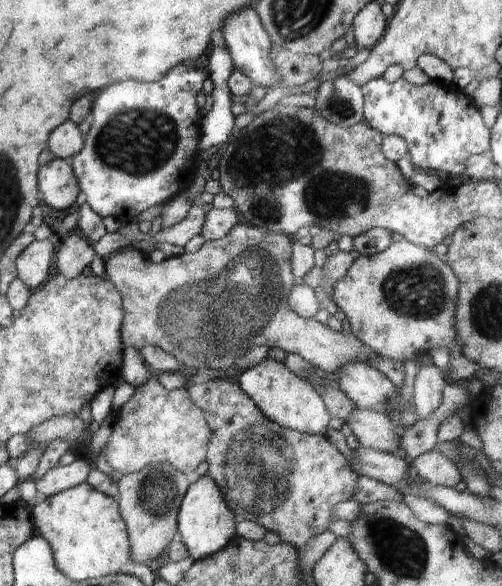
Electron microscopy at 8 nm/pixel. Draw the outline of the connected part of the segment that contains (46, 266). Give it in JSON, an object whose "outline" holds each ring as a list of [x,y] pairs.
{"outline":[[[34,240],[16,258],[17,276],[30,291],[35,291],[48,280],[54,248],[47,240]]]}

